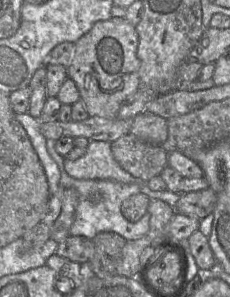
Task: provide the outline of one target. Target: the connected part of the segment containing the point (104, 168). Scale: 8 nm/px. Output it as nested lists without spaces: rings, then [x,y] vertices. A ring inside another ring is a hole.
[[[46,140],[47,151],[57,163],[61,171],[61,189],[74,189],[78,193],[78,203],[75,210],[70,236],[84,236],[93,239],[101,232],[115,232],[127,241],[139,239],[149,234],[150,217],[146,213],[139,221],[130,222],[121,213],[122,203],[130,196],[143,193],[150,199],[159,199],[176,207],[180,193],[169,190],[152,191],[145,184],[126,172],[115,160],[111,143],[106,141],[93,141],[86,147],[84,157],[77,160],[65,159],[55,150],[55,141]]]

